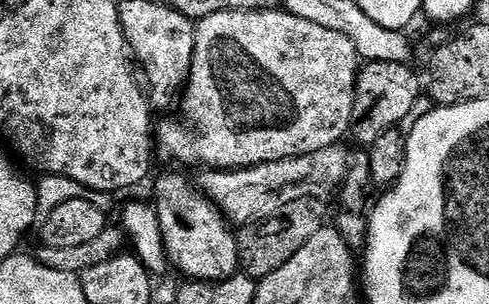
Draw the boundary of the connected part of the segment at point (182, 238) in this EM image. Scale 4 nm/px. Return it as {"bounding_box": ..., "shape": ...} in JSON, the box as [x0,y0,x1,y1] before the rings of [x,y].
{"bounding_box":[155,174,238,282],"shape":[[[181,174],[163,175],[157,182],[155,205],[159,228],[165,241],[165,255],[169,257],[170,267],[182,274],[182,279],[222,282],[238,273],[238,235],[231,229],[230,223],[206,201],[190,179],[188,182]]]}

